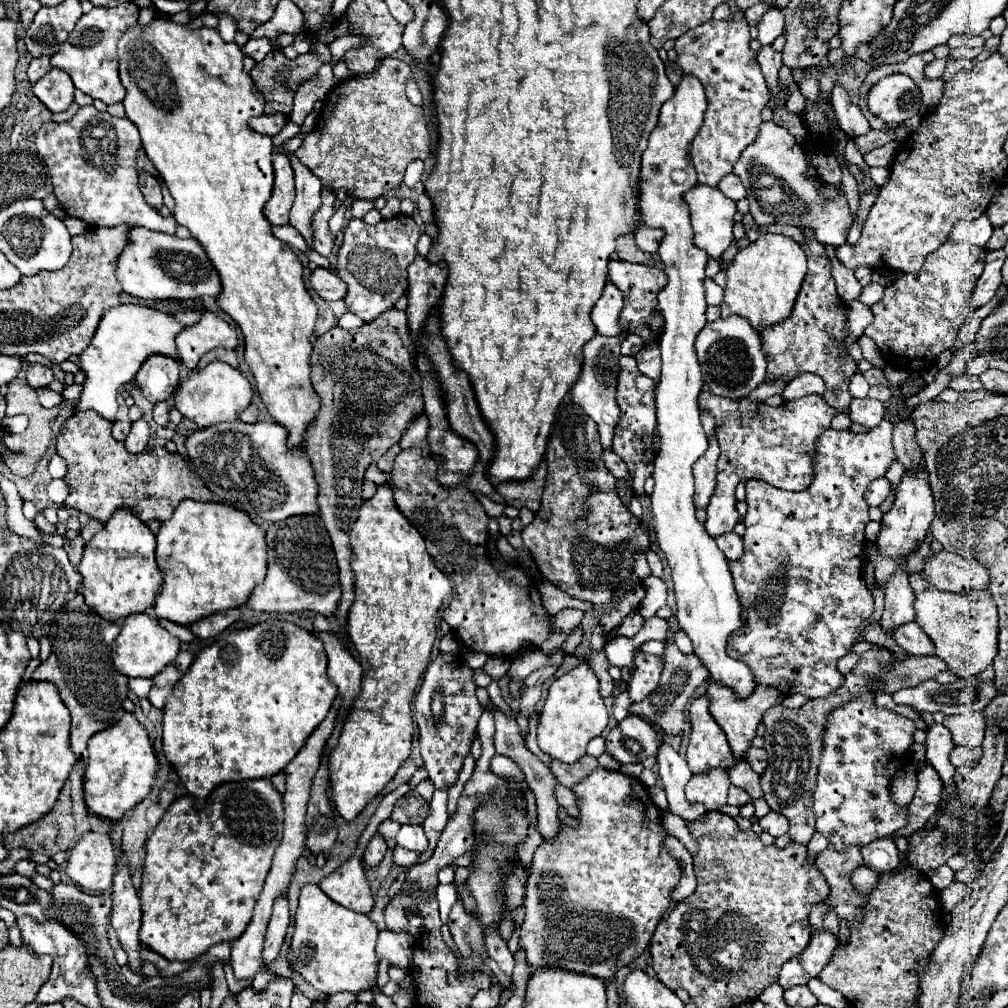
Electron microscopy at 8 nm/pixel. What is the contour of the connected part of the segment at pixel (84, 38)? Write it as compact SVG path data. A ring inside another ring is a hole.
M122 3L120 7L112 7L112 9L94 7L90 13L80 17L74 31L60 45L58 53L54 53L50 57L52 67L66 71L72 77L74 87L80 89L82 93L90 95L92 99L100 99L106 105L120 103L126 95L126 89L118 77L116 41L128 27L132 27L136 23L138 23L138 5L136 3Z

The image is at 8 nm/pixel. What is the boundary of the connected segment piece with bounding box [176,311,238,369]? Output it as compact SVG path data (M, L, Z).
M206 311L198 325L186 327L186 331L176 337L176 345L182 357L182 365L194 369L200 357L216 347L236 349L238 335L224 319Z

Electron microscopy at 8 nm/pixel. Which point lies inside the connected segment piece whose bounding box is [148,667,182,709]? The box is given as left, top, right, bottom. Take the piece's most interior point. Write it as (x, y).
(164, 683)

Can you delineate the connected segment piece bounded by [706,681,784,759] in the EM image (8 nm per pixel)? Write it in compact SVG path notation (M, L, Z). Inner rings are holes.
M708 681L706 695L710 699L710 713L718 721L718 725L724 729L724 733L728 737L728 743L730 743L730 749L732 749L736 759L744 759L744 755L746 755L746 751L750 747L750 741L756 735L756 727L762 721L764 711L774 707L774 705L780 705L784 701L784 693L780 693L774 687L766 687L766 685L758 685L756 691L752 693L752 697L748 697L748 699L736 699L732 695L732 691L728 691L726 687L720 687L718 683Z

